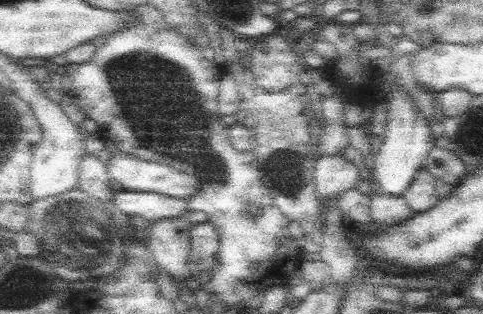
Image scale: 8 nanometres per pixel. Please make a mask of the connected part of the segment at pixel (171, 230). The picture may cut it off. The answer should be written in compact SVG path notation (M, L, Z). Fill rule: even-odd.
M189 214L174 219L163 219L152 224L147 246L159 267L171 273L173 280L185 285L192 279L187 267L191 252L192 223Z

